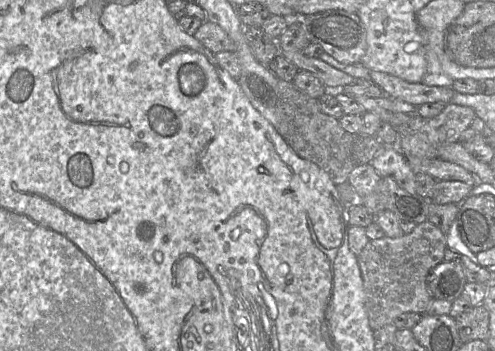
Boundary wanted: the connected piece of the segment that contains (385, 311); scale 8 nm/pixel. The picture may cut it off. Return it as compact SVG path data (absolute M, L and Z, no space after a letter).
M426 220L401 237L369 240L357 256L366 293L366 310L373 331L393 324L401 314L415 312L424 315L433 300L426 279L430 271L444 261L446 235Z

